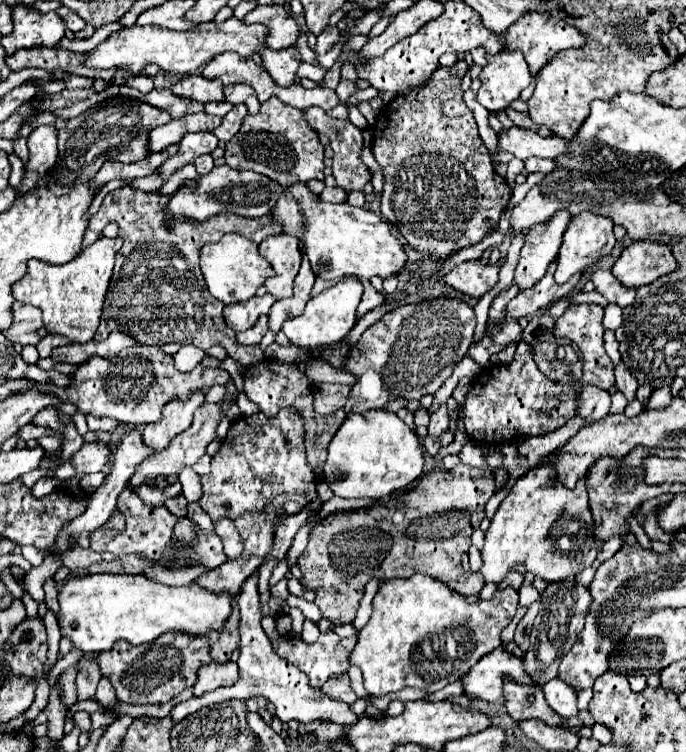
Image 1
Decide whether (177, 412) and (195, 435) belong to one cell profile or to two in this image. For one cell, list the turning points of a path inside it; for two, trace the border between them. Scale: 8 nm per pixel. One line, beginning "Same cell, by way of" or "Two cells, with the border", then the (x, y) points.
Two cells, with the border (155, 453), (163, 452), (168, 448), (174, 436), (190, 428), (194, 412), (197, 412), (198, 408), (203, 404)

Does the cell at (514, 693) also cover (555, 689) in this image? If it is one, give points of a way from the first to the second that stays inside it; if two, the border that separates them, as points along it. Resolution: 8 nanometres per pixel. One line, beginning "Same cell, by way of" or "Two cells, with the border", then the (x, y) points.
Two cells, with the border (541, 687), (546, 702), (548, 703), (548, 706), (550, 706), (550, 708), (552, 708), (554, 712), (557, 712), (562, 718)

